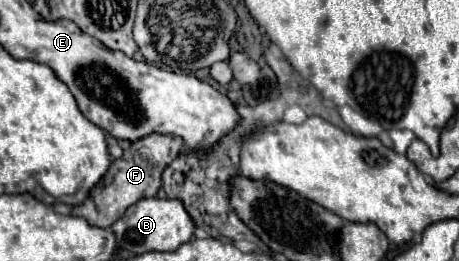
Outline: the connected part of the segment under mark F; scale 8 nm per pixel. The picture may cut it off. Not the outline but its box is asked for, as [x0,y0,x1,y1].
[73,133,183,229]

